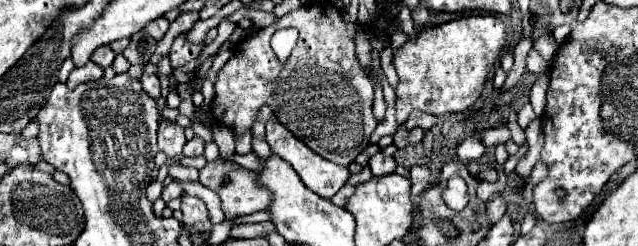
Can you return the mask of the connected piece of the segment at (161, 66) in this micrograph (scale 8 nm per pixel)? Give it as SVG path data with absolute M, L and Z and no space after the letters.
M164 57L158 63L158 74L160 82L162 82L162 96L168 94L168 75L172 72L172 67L168 57Z

